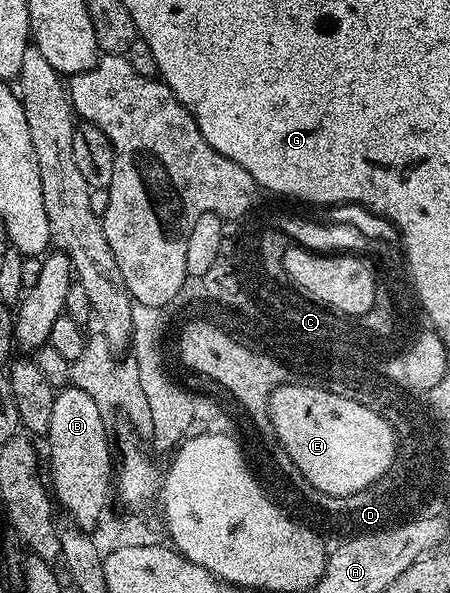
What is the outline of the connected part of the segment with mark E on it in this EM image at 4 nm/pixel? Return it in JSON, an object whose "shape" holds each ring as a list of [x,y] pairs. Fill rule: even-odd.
{"shape":[[[279,389],[279,393],[275,393],[275,401],[271,401],[269,419],[280,447],[288,453],[301,475],[327,496],[343,497],[363,492],[392,470],[396,437],[390,423],[376,412],[359,409],[359,405],[351,401],[339,401],[339,397],[331,397],[331,393],[315,393],[315,389]]]}

